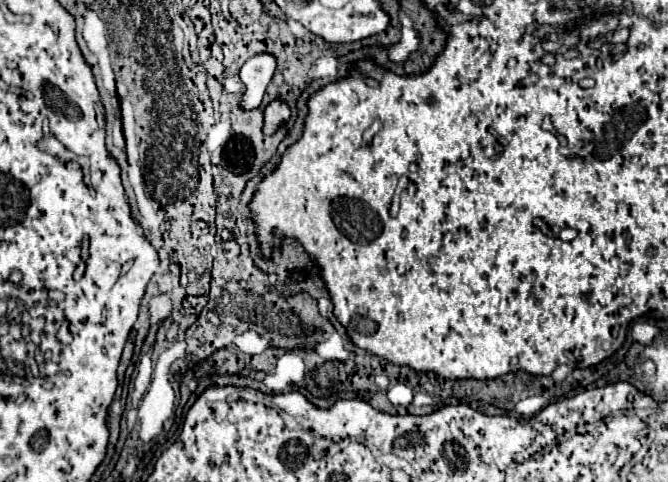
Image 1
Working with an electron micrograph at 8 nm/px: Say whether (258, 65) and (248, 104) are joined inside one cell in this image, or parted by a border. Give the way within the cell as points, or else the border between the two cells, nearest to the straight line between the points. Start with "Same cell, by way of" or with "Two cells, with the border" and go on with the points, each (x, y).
Same cell, by way of (250, 77)

